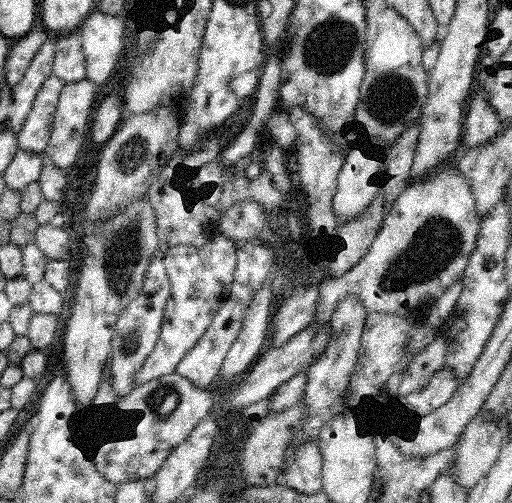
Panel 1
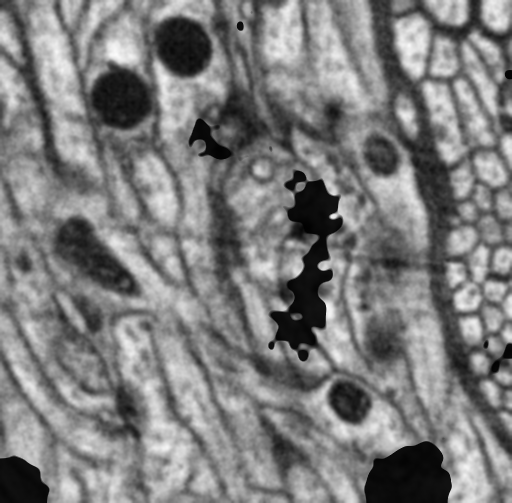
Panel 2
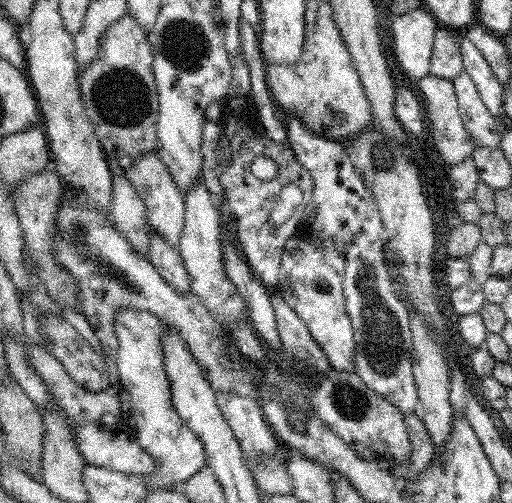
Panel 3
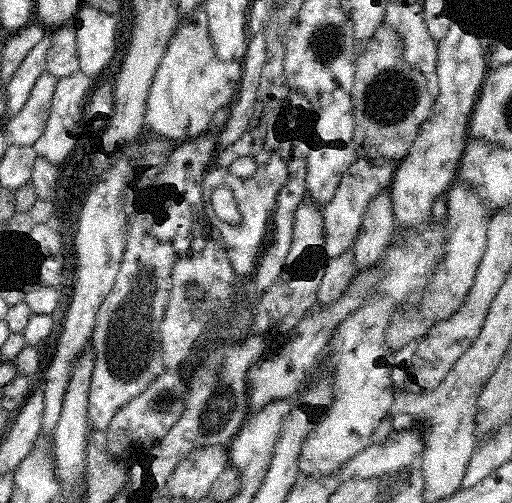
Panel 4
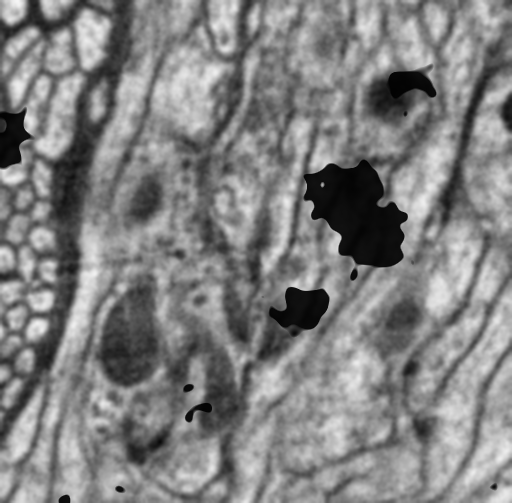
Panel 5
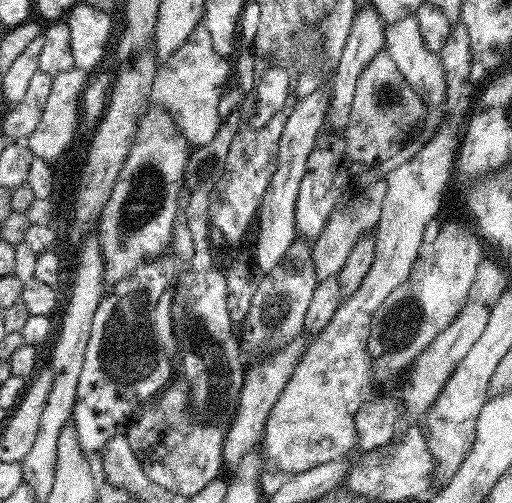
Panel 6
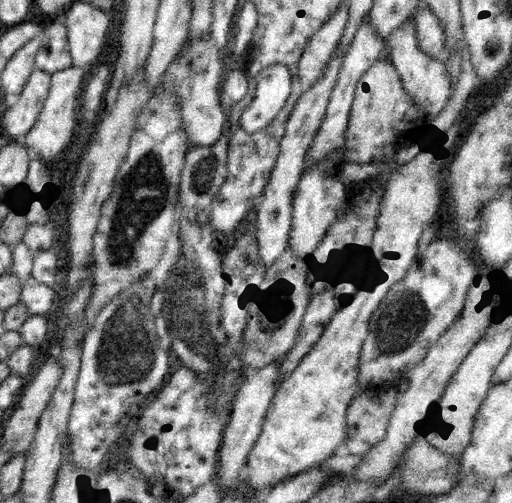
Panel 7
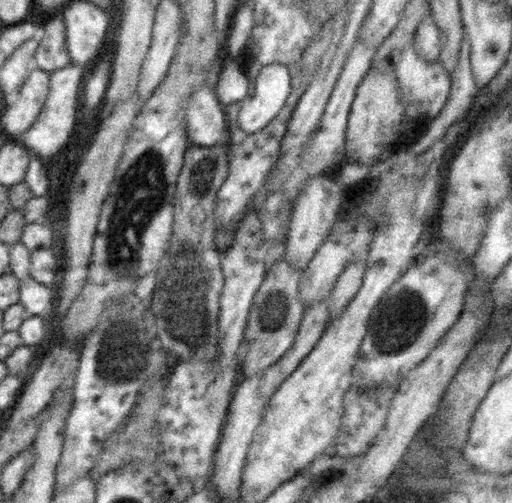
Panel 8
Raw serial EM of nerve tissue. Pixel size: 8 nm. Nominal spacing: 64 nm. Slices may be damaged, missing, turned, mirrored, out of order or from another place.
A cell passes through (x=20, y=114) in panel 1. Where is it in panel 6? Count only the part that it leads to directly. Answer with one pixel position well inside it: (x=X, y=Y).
(x=14, y=84)

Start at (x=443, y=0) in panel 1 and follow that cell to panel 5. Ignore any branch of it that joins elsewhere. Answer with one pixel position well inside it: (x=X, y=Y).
(x=437, y=18)

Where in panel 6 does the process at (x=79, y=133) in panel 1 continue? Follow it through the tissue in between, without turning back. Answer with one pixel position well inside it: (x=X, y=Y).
(x=52, y=138)

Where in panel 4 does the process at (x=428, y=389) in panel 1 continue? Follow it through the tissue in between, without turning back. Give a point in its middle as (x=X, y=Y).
(x=447, y=417)

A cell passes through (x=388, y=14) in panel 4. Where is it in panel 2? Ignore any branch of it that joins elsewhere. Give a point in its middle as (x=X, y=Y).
(x=100, y=7)

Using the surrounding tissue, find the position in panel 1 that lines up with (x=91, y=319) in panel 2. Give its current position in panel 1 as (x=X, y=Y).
(x=420, y=319)

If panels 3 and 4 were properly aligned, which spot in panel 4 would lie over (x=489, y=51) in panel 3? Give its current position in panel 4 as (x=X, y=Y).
(x=22, y=51)

